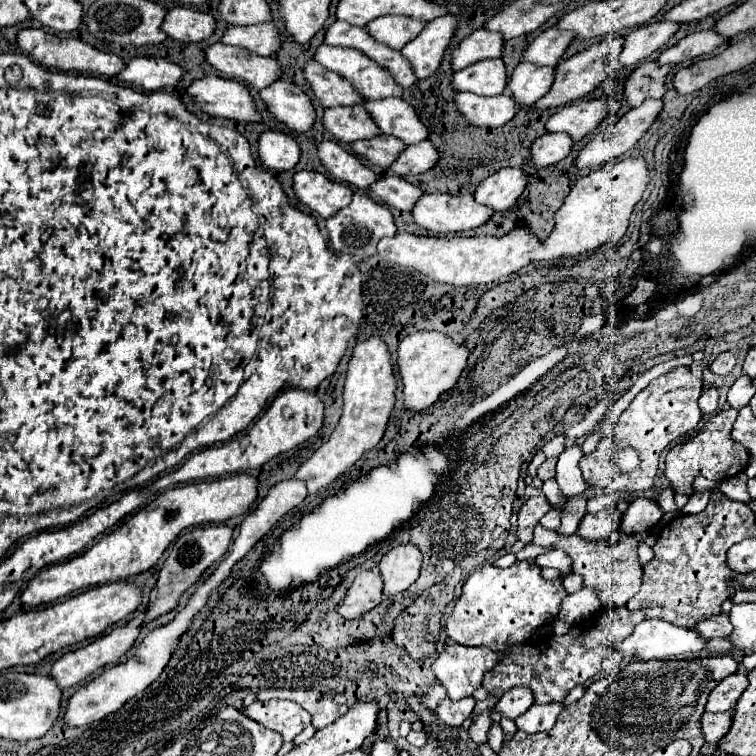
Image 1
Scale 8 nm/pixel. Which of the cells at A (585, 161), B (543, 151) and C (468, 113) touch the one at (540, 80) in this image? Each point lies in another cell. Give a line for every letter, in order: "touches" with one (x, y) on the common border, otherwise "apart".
A: apart
B: apart
C: touches (512, 99)

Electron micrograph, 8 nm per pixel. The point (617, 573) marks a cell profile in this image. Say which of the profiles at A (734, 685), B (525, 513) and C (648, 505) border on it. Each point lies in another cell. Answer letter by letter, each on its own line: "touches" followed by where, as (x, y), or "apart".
A: apart
B: touches (533, 531)
C: touches (631, 533)

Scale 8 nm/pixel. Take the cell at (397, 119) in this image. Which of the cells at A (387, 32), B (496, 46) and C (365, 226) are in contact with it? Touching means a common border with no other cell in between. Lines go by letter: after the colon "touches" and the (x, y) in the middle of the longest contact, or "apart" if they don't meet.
A: apart
B: apart
C: apart

